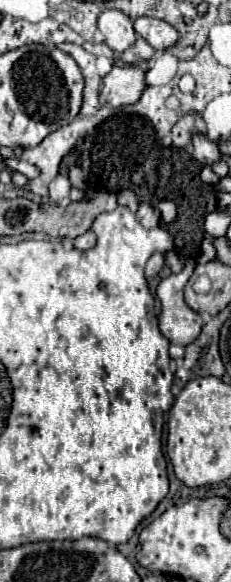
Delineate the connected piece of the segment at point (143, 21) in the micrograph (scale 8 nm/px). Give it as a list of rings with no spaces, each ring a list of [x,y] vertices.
[[[154,17],[134,19],[134,31],[140,37],[144,37],[158,51],[172,47],[176,43],[176,39],[178,39],[178,31],[172,25],[168,25],[162,19],[154,19]]]

